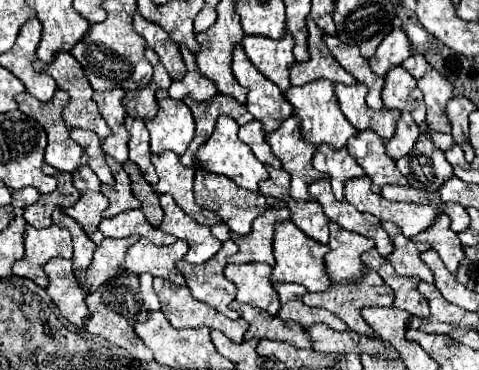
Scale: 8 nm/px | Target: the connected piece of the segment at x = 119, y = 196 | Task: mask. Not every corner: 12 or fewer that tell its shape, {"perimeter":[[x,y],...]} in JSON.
{"perimeter":[[110,155],[114,185],[102,187],[110,207],[104,217],[116,217],[122,211],[140,207],[130,191],[130,177]]}

